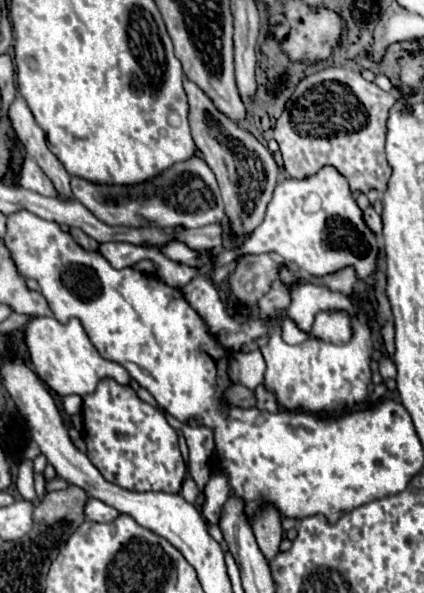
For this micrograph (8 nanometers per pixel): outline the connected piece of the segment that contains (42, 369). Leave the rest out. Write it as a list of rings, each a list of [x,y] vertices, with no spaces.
[[[32,318],[26,324],[26,340],[36,374],[60,396],[68,394],[86,396],[94,392],[98,380],[104,378],[112,378],[122,386],[130,382],[130,374],[120,364],[104,360],[98,354],[98,350],[92,346],[90,338],[86,336],[80,320],[76,318],[72,318],[68,324],[60,324],[56,318]]]

